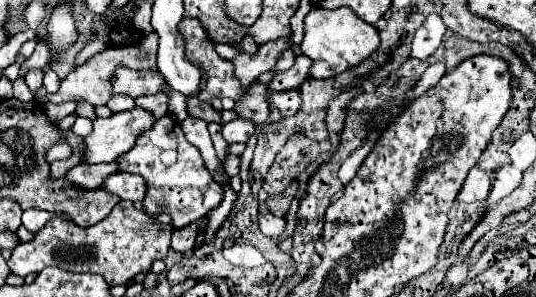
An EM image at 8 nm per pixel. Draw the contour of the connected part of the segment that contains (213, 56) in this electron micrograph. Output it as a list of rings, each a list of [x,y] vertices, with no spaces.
[[[182,19],[180,33],[186,43],[186,59],[192,65],[196,65],[208,81],[208,85],[200,91],[198,98],[204,102],[212,101],[214,97],[230,97],[234,101],[240,101],[246,89],[240,87],[240,81],[236,81],[232,61],[222,59],[216,53],[216,45],[208,39],[208,33],[204,31],[202,23],[198,19]]]

